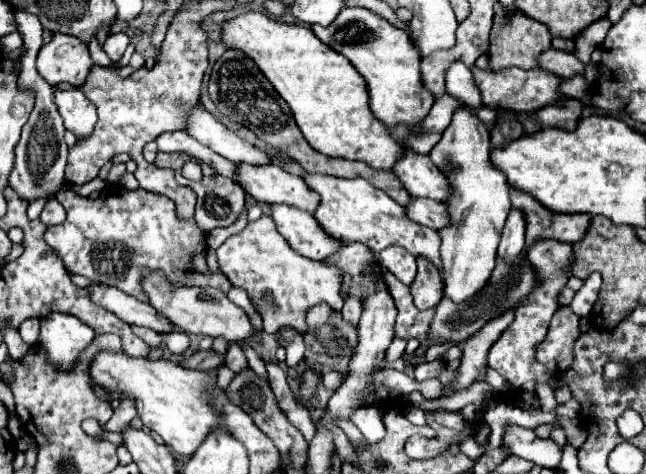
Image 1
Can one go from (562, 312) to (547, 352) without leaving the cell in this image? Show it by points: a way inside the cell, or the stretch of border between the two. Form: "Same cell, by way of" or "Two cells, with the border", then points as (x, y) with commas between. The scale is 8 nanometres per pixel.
Same cell, by way of (563, 332), (551, 349)

